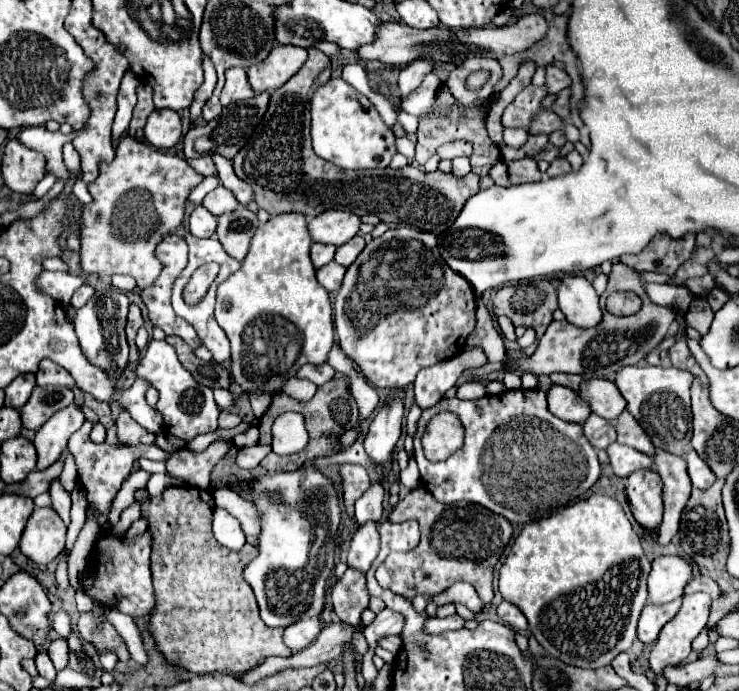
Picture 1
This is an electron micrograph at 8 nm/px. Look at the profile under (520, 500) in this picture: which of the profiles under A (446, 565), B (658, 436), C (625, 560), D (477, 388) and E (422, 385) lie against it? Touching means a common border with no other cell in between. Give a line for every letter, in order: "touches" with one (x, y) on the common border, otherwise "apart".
A: touches (469, 501)
B: apart
C: touches (555, 510)
D: touches (473, 399)
E: touches (432, 405)

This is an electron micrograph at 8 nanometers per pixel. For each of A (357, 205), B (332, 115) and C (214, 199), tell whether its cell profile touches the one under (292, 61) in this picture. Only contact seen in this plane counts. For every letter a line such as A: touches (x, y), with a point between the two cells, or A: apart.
A: touches (295, 72)
B: apart
C: apart

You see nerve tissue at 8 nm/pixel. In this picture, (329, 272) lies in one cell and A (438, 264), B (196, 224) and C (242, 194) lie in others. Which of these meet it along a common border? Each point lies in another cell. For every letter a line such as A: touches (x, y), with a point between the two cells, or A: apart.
A: touches (341, 282)
B: apart
C: apart

